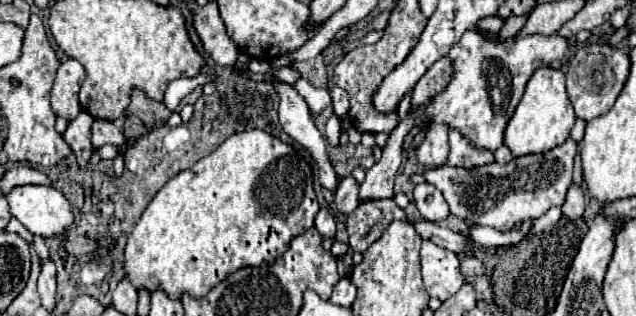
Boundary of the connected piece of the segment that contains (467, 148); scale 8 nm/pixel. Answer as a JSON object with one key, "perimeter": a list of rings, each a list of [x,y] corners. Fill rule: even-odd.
{"perimeter":[[[457,128],[449,130],[449,166],[463,166],[463,168],[473,168],[477,164],[489,164],[493,162],[493,154],[489,150],[481,150],[473,146]]]}

